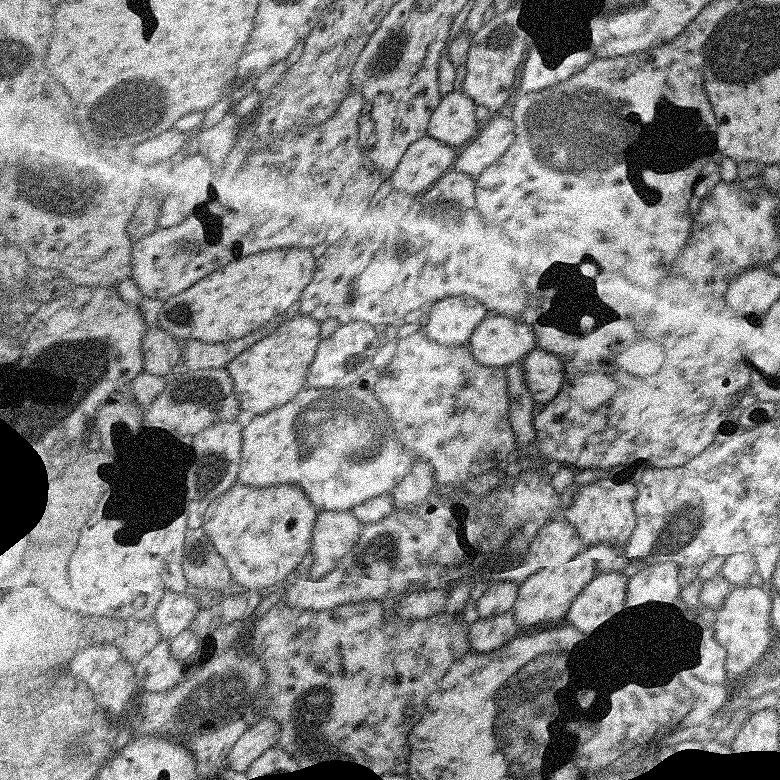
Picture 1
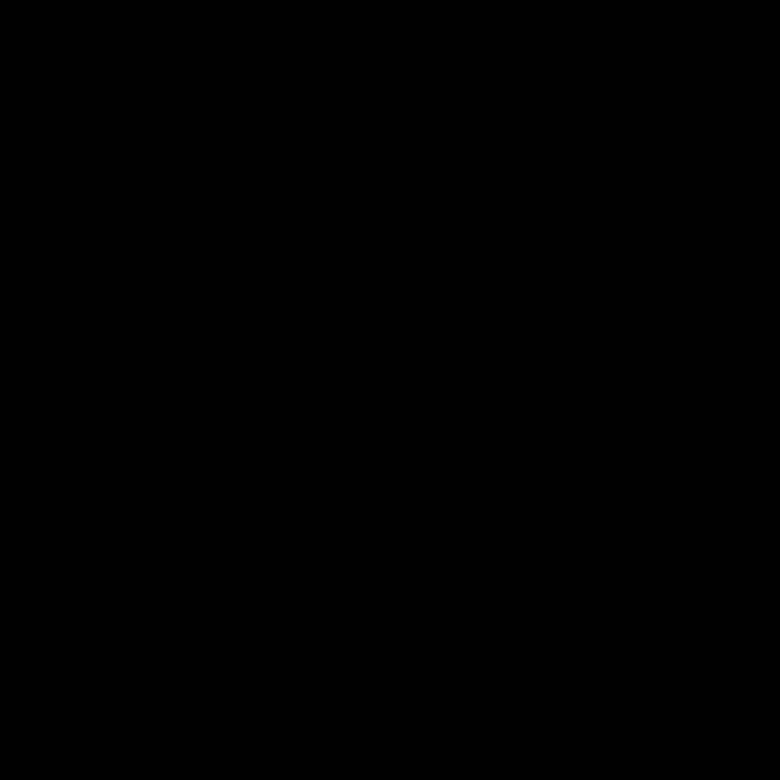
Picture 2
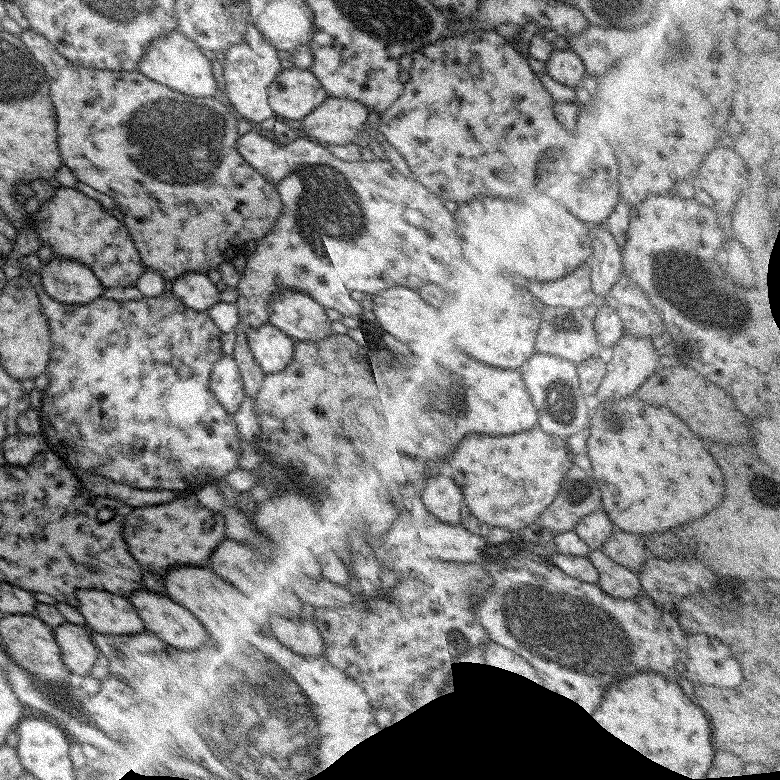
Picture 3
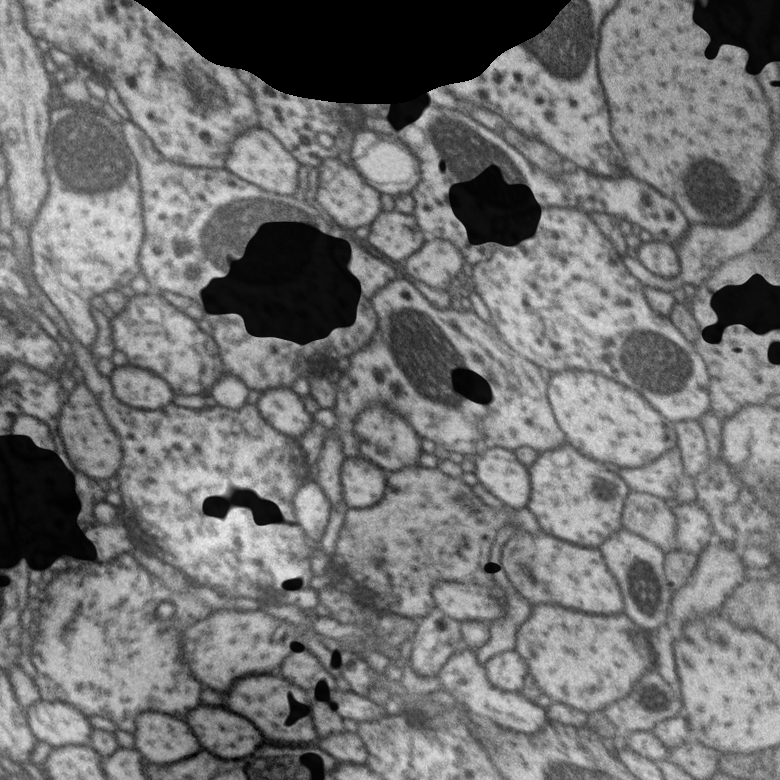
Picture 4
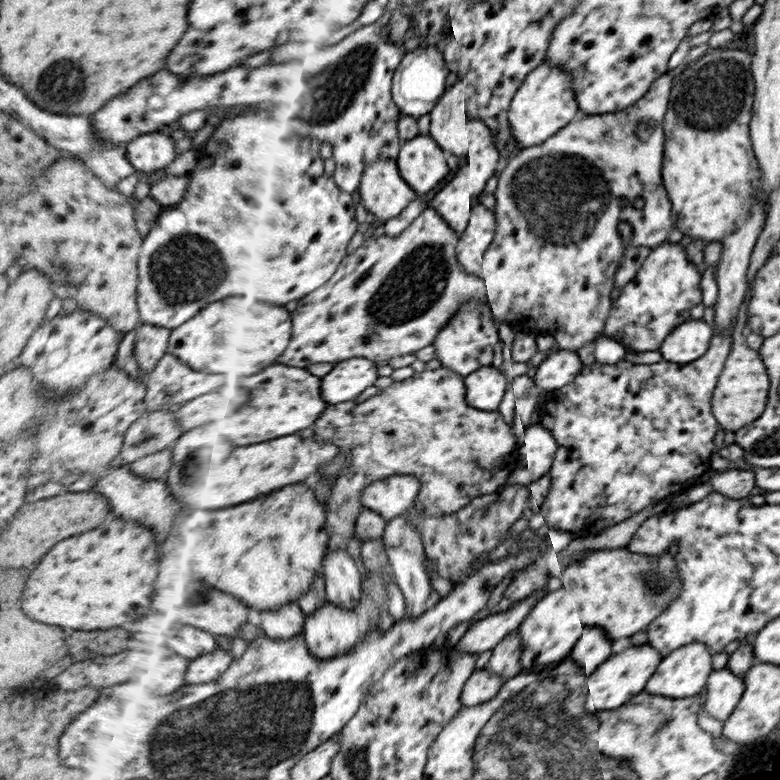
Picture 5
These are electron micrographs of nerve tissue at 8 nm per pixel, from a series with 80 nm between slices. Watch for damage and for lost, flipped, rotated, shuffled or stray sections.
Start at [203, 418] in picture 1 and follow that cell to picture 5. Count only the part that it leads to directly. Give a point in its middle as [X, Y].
[201, 410]

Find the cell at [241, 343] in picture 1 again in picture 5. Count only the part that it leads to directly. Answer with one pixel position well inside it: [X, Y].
[169, 385]

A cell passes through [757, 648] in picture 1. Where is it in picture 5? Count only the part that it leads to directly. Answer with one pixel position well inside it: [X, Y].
[767, 688]

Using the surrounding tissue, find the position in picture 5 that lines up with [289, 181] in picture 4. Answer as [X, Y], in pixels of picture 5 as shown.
[517, 135]

